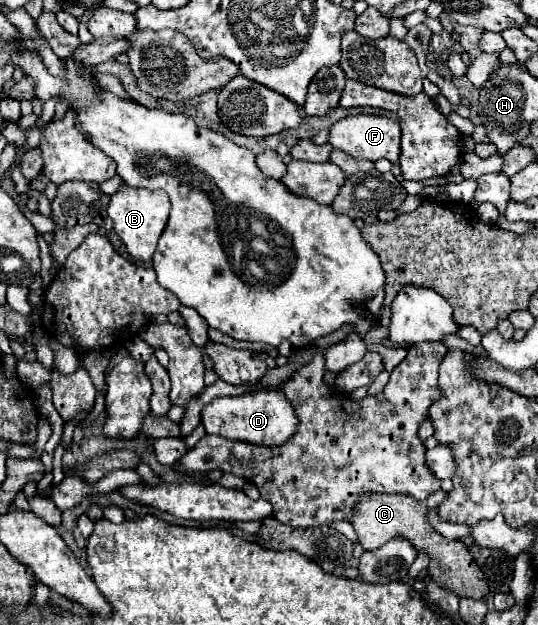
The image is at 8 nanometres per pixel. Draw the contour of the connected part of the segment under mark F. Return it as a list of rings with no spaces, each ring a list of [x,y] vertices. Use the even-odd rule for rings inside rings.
[[[348,116],[340,122],[336,122],[330,128],[330,144],[354,158],[364,160],[380,160],[386,158],[392,164],[398,164],[400,156],[400,124],[386,118],[386,116]]]

